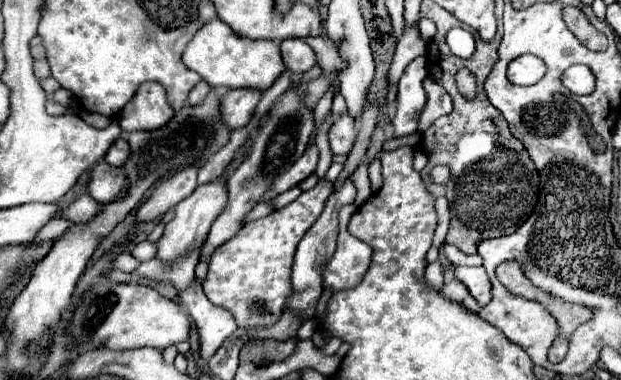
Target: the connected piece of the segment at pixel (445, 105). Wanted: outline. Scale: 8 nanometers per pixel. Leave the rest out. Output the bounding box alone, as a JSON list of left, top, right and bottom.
[419,77,453,131]

